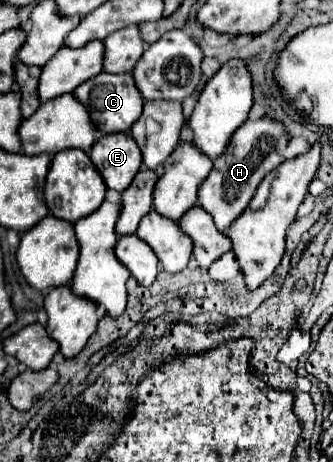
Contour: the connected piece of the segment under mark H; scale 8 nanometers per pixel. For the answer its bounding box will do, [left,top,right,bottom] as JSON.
[198,117,290,231]

